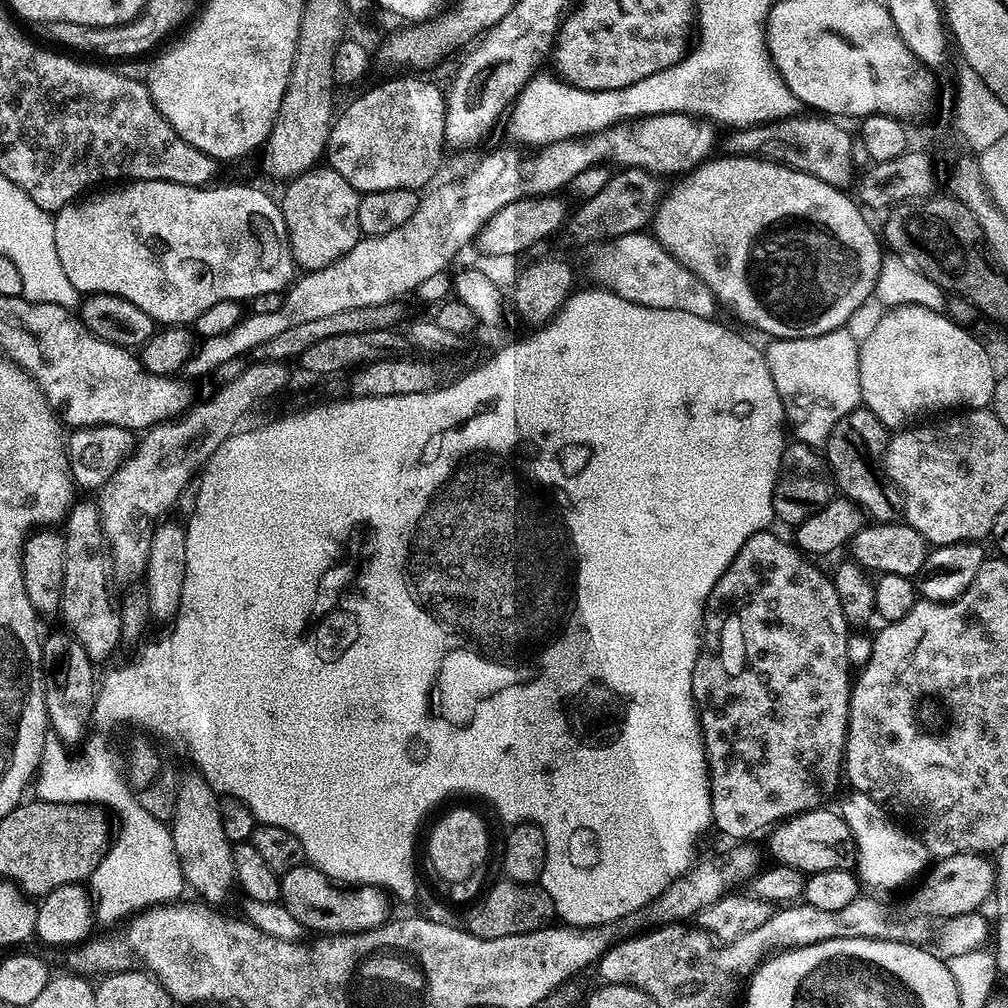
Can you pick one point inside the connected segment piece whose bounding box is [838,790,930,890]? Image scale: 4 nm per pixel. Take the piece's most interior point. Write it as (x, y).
(887, 856)

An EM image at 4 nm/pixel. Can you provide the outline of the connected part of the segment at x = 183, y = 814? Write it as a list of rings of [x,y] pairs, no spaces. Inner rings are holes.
[[[202,778],[186,779],[179,785],[177,812],[170,823],[174,850],[182,866],[184,883],[197,892],[205,905],[220,906],[220,903],[237,887],[236,867],[234,866],[233,844],[222,830],[220,813],[221,797]]]

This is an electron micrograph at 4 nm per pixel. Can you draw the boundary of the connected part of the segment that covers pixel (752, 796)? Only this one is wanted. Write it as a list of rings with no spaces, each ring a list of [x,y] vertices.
[[[765,530],[754,534],[742,546],[742,550],[738,550],[738,554],[734,558],[734,562],[722,574],[722,578],[718,578],[718,582],[714,586],[714,590],[708,599],[708,607],[704,609],[704,627],[702,629],[702,643],[700,645],[700,653],[698,654],[698,662],[692,671],[692,699],[694,707],[700,717],[700,734],[704,737],[704,758],[708,761],[708,783],[712,785],[712,824],[724,836],[736,840],[732,842],[748,842],[751,836],[756,836],[760,832],[760,828],[765,830],[771,829],[782,820],[787,820],[790,816],[796,816],[799,812],[808,812],[811,808],[818,808],[829,803],[828,799],[836,792],[840,780],[842,784],[842,769],[844,766],[844,743],[848,737],[848,703],[852,697],[852,685],[854,683],[853,673],[848,673],[850,669],[850,661],[846,654],[846,642],[850,635],[850,623],[844,617],[842,605],[838,598],[838,593],[833,584],[833,577],[828,572],[824,573],[822,569],[815,568],[813,561],[809,559],[805,553],[796,547],[795,543],[783,540],[780,536],[775,536],[772,530]]]

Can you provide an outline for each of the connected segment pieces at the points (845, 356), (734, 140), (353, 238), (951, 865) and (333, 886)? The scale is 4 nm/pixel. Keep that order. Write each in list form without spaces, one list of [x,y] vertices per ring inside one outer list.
[[[847,327],[835,328],[814,338],[773,339],[764,357],[770,366],[770,378],[774,378],[774,390],[782,398],[787,427],[797,441],[817,450],[823,449],[830,438],[830,430],[846,418],[854,409],[861,407],[860,399],[860,346],[858,336]]]
[[[797,114],[784,120],[769,120],[767,124],[753,124],[751,128],[729,131],[724,140],[725,157],[756,157],[775,164],[784,164],[799,172],[822,178],[822,182],[843,189],[844,183],[854,176],[851,152],[854,136],[843,128],[843,123],[824,114]]]
[[[327,166],[304,172],[283,185],[284,197],[279,197],[280,213],[286,222],[292,250],[301,269],[313,272],[330,266],[342,258],[362,239],[358,226],[358,206],[361,193],[342,174]]]
[[[978,852],[954,854],[945,860],[936,860],[923,877],[924,885],[916,892],[916,904],[921,913],[933,918],[961,916],[981,911],[984,903],[993,899],[996,890],[996,864],[987,855]]]
[[[307,862],[302,866],[294,866],[294,870],[283,873],[280,876],[279,903],[284,904],[286,910],[290,910],[290,914],[294,914],[294,918],[298,918],[298,922],[302,922],[305,930],[312,930],[314,928],[320,932],[318,934],[351,934],[362,932],[365,928],[380,927],[390,916],[387,899],[389,900],[389,897],[383,891],[372,888],[368,884],[345,886],[334,881],[324,872],[319,872],[318,869],[312,867]]]

